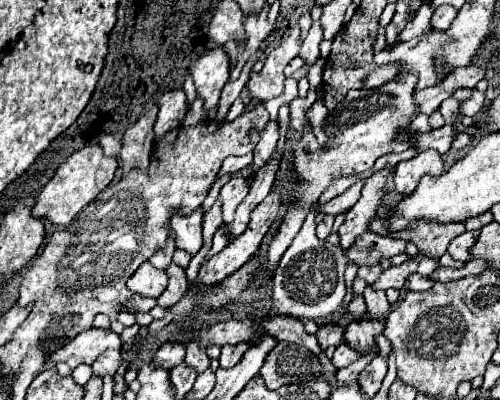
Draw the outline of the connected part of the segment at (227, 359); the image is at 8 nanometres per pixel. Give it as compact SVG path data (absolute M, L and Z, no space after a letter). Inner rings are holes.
M242 342L242 344L238 344L238 346L222 346L222 354L220 354L220 368L232 368L232 366L236 366L240 360L242 360L242 356L244 356L244 352L248 350L248 346Z

